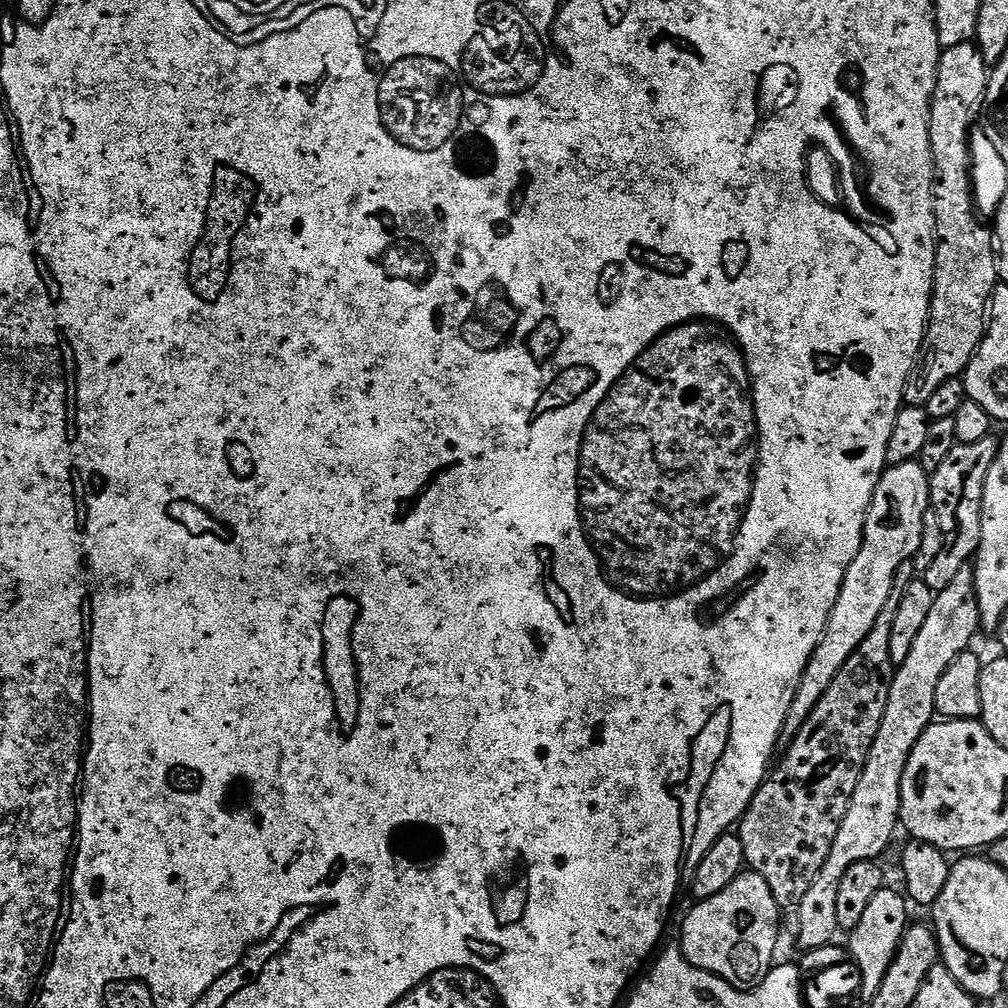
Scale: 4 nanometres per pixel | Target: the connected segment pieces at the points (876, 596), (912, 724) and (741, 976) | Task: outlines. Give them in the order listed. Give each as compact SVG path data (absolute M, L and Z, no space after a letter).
M911 460L885 467L864 523L864 541L858 550L858 558L854 558L842 582L838 602L826 622L824 637L818 642L802 674L798 694L794 694L790 714L784 723L785 741L791 742L800 733L810 714L814 714L814 706L818 706L826 690L830 690L830 682L838 678L838 670L846 666L850 654L854 654L854 650L866 642L866 634L874 630L874 622L878 622L886 598L890 598L897 587L896 571L915 557L922 542L922 526L929 510L930 474L919 462Z
M969 566L958 570L946 590L936 593L934 607L926 617L918 638L914 639L910 654L899 664L892 678L886 714L882 718L882 726L878 726L878 738L874 738L874 746L870 746L862 778L858 778L858 786L854 786L846 818L842 818L838 838L834 838L834 846L830 846L830 858L826 858L826 866L822 866L818 878L814 878L814 886L810 886L810 891L806 898L802 898L798 909L800 944L804 952L829 947L835 941L832 939L838 936L838 886L846 875L846 870L850 870L854 862L879 861L880 855L887 850L888 843L895 838L896 828L898 832L901 827L902 774L918 738L922 738L936 716L934 690L938 690L938 678L946 674L946 666L950 666L950 662L954 662L958 654L973 647L972 639L980 631L974 567Z
M745 870L726 886L726 890L693 905L680 928L678 941L685 958L741 990L751 990L763 982L777 959L776 939L780 936L782 916L770 886L766 886L766 878Z

